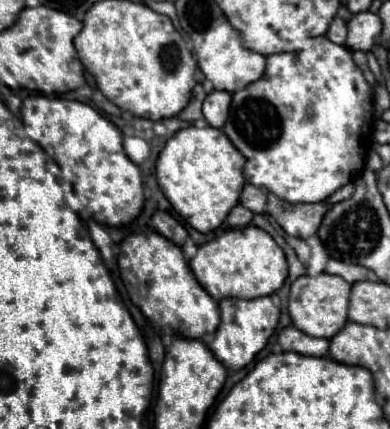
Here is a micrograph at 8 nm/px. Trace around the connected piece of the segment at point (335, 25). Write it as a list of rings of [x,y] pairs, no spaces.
[[[334,16],[334,20],[330,22],[330,28],[328,28],[326,36],[334,44],[344,44],[344,40],[346,40],[346,22],[340,16]]]

